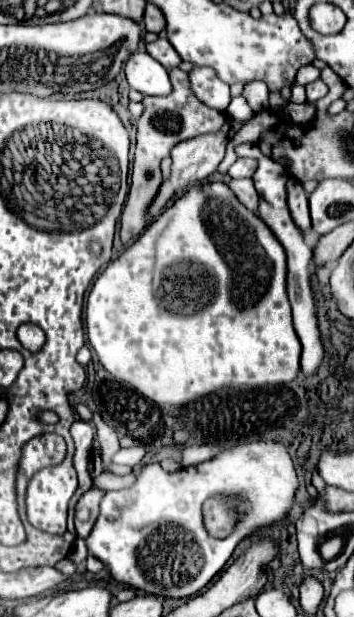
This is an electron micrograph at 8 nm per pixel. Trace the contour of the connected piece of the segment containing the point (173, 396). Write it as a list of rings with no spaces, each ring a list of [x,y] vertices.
[[[197,183],[191,185],[171,207],[163,211],[163,215],[153,221],[139,239],[125,249],[107,269],[95,279],[95,287],[87,299],[87,335],[89,343],[97,351],[101,365],[119,381],[135,387],[147,399],[155,403],[171,403],[171,405],[185,405],[199,395],[213,393],[223,387],[261,387],[261,385],[277,385],[287,383],[297,377],[299,359],[301,359],[301,343],[299,337],[285,337],[295,335],[291,323],[291,307],[285,291],[285,277],[287,277],[287,257],[281,243],[275,239],[271,229],[253,213],[235,199],[235,193],[223,183]]]

